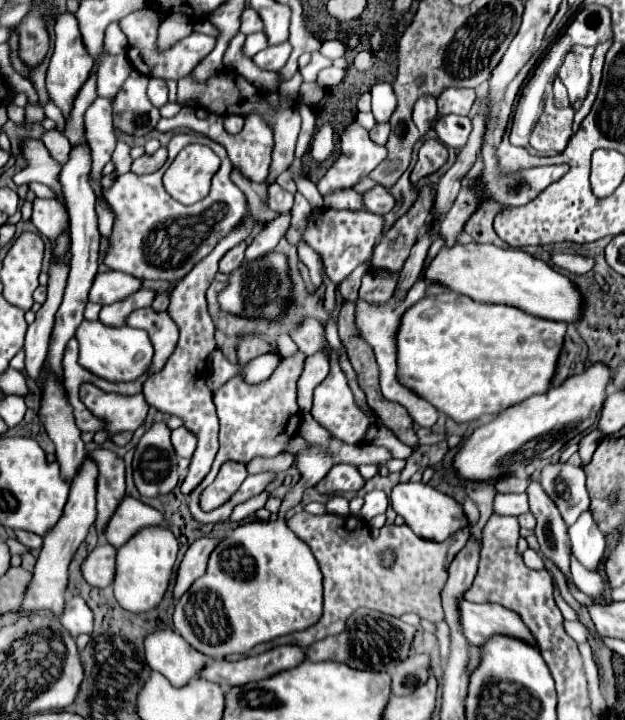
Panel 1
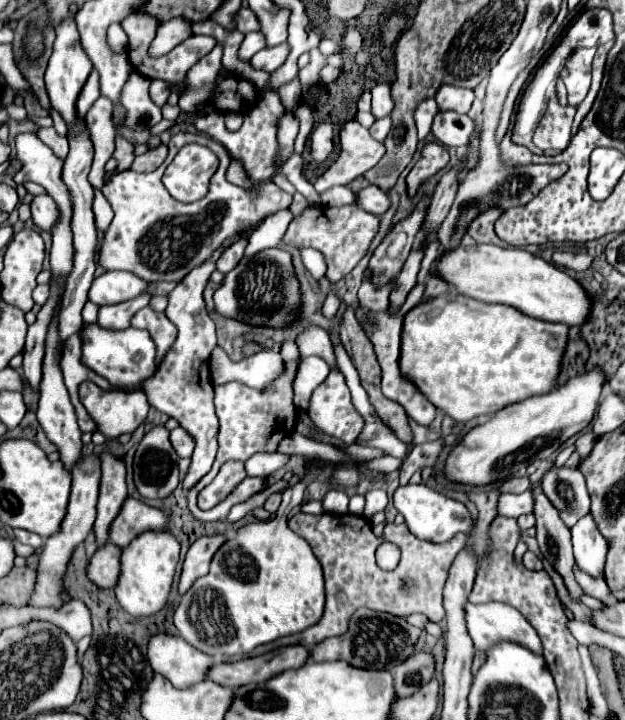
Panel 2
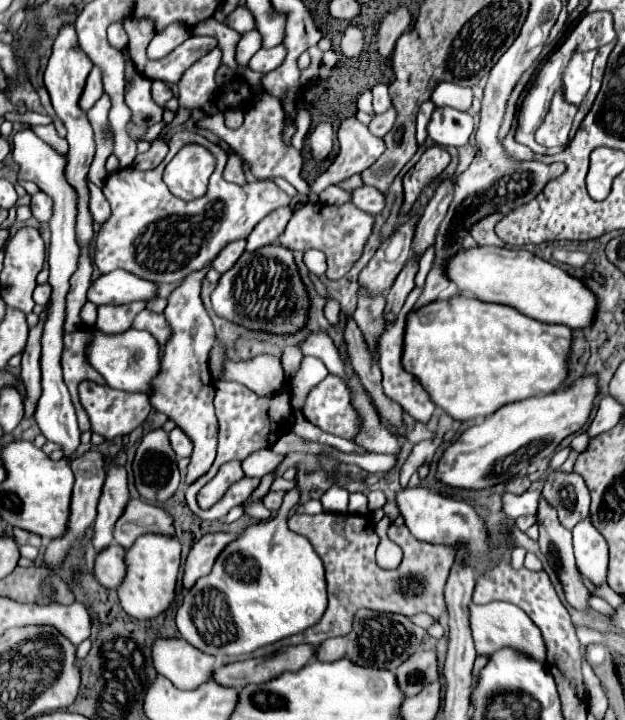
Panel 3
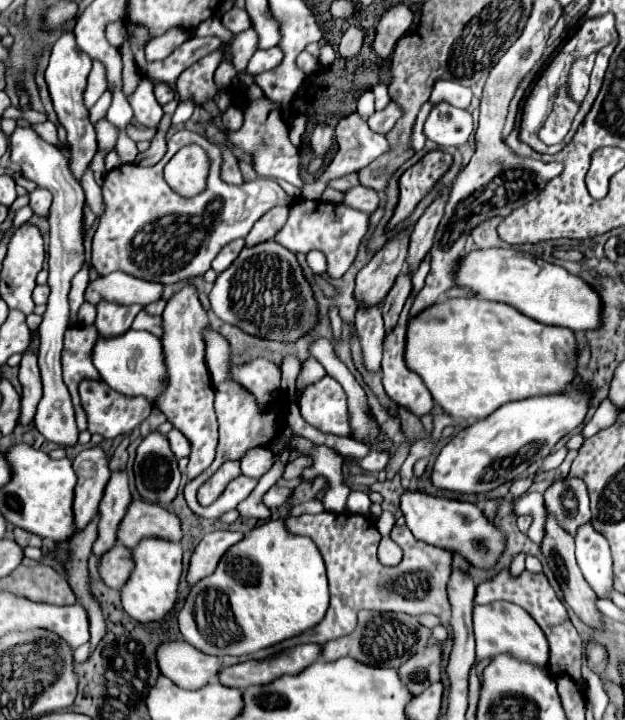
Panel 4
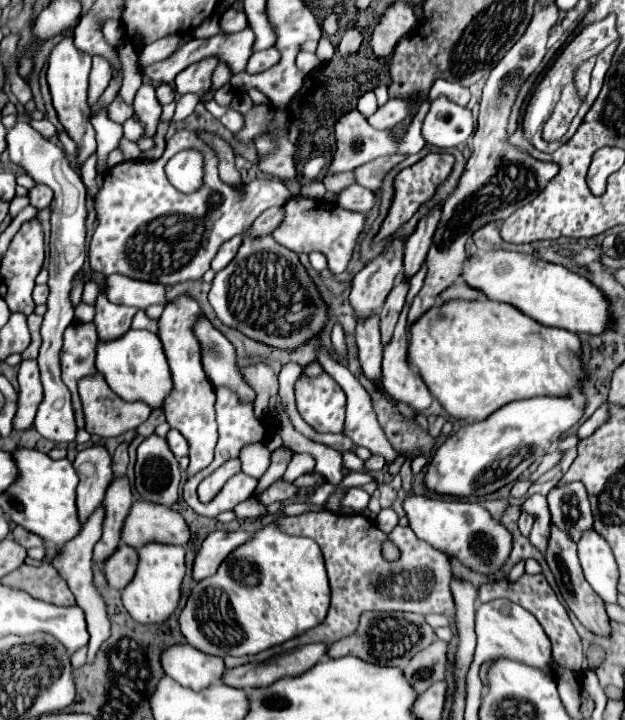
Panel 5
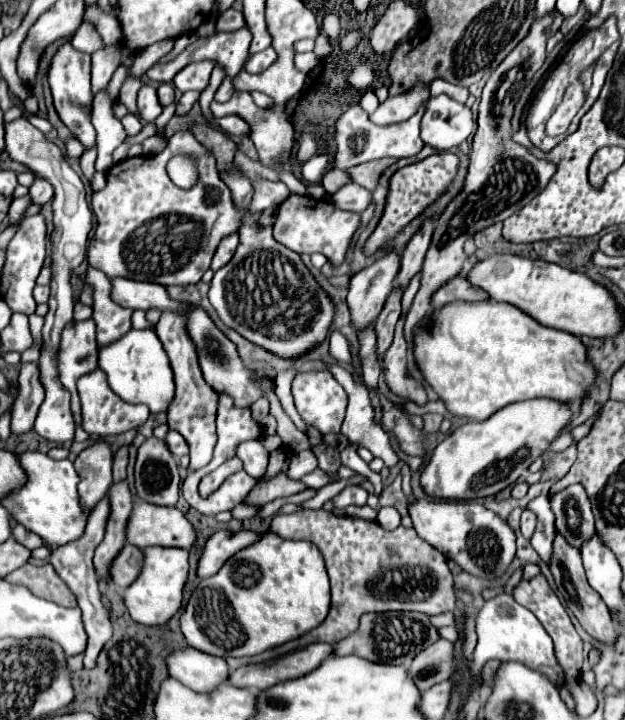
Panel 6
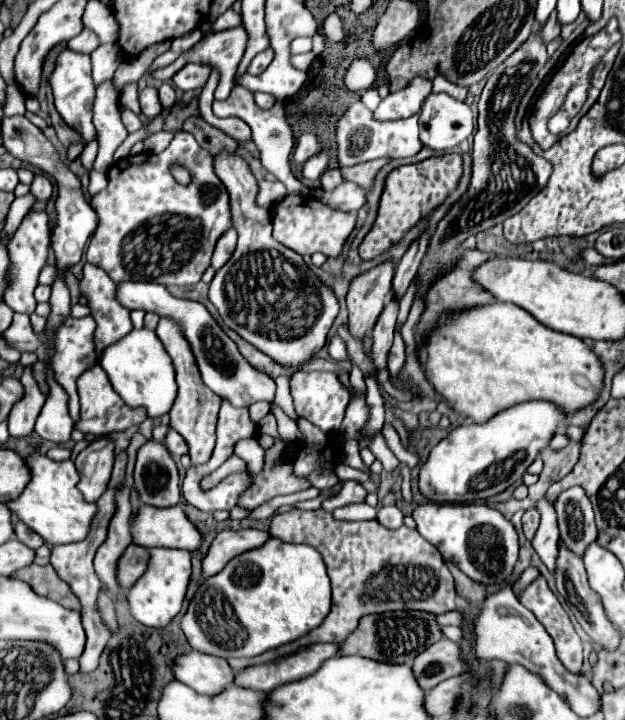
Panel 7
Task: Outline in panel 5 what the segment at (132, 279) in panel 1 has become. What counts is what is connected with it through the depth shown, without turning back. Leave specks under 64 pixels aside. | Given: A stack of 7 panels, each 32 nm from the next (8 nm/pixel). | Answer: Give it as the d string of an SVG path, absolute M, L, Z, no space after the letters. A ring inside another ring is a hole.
M108 276L108 300L114 304L122 306L136 306L140 310L146 310L152 304L168 306L166 290L162 284L152 284L152 282L142 282L142 280L132 280L128 276ZM91 281L86 282L82 293L82 301L94 305L94 302L96 302L96 294L98 294L98 292L100 292L98 284L94 284L94 282Z

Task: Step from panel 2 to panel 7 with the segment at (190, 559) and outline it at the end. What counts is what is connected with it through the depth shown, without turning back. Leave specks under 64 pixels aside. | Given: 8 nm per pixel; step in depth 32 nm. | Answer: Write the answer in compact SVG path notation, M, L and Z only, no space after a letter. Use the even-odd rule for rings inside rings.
M242 528L242 530L222 530L218 532L216 540L210 546L208 556L202 560L202 572L212 576L220 572L232 558L240 556L242 552L254 550L264 546L270 540L270 532L256 530L256 528Z

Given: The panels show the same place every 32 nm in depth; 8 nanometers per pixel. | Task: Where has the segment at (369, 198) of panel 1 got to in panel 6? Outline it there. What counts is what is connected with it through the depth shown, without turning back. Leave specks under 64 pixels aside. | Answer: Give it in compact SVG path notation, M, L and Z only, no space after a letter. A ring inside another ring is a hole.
M348 182L338 192L326 194L324 200L328 200L334 208L340 210L362 212L370 204L370 192L366 188L360 188L356 182Z

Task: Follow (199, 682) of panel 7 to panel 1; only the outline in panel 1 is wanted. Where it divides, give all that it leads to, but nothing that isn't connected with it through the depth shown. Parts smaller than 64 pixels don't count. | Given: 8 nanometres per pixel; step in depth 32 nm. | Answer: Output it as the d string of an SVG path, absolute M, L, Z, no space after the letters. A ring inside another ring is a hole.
M158 630L144 640L148 666L166 676L176 688L200 678L200 672L210 664L210 658L184 642L178 632Z

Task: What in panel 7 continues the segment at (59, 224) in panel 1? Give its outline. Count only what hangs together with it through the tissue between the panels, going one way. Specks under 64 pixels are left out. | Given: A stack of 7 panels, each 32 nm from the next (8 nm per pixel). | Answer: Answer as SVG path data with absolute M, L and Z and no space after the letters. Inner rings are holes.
M38 172L38 174L34 176L34 182L32 182L30 192L32 192L38 200L44 200L44 198L52 196L52 180L48 180L46 174Z

